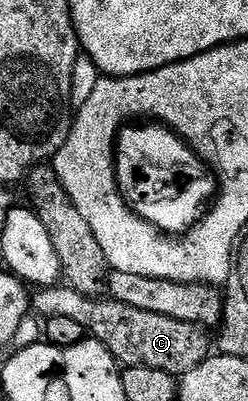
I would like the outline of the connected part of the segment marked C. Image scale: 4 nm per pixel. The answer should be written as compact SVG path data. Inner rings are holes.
M68 285L38 290L32 296L31 307L32 312L41 315L43 319L69 317L76 321L94 340L109 350L118 364L126 368L150 367L180 377L199 367L211 353L208 334L200 326L138 310L120 301L87 297Z

